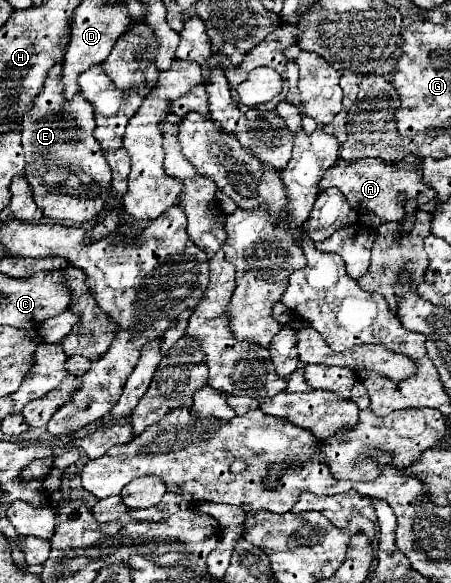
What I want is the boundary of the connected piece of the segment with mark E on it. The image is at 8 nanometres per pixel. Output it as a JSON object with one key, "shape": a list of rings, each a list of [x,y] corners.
{"shape":[[[58,62],[48,72],[44,88],[32,102],[32,108],[20,120],[26,152],[24,176],[46,218],[88,222],[106,210],[110,200],[110,168],[94,138],[94,128],[92,104],[80,92],[72,100],[64,98],[62,62]]]}

